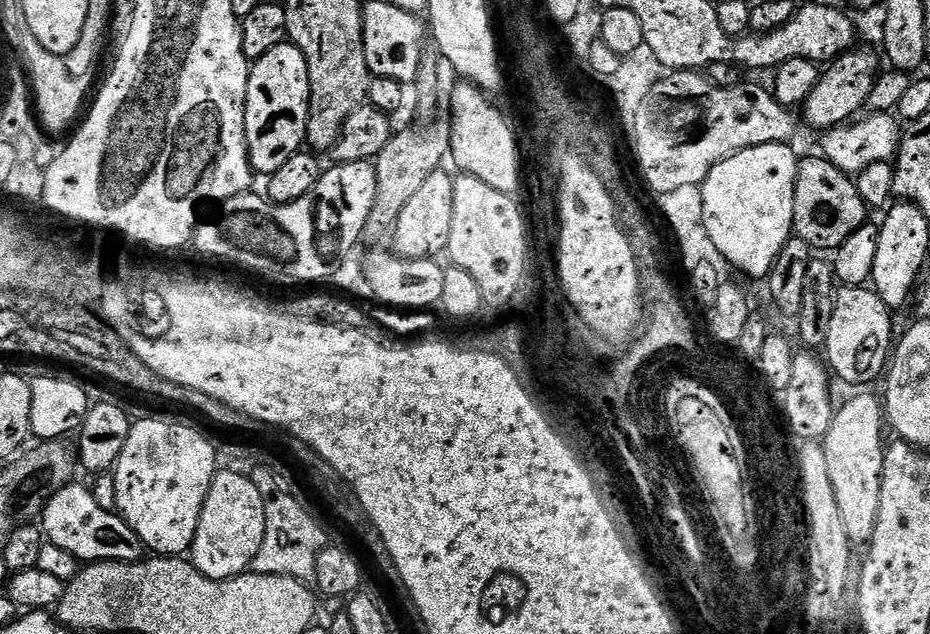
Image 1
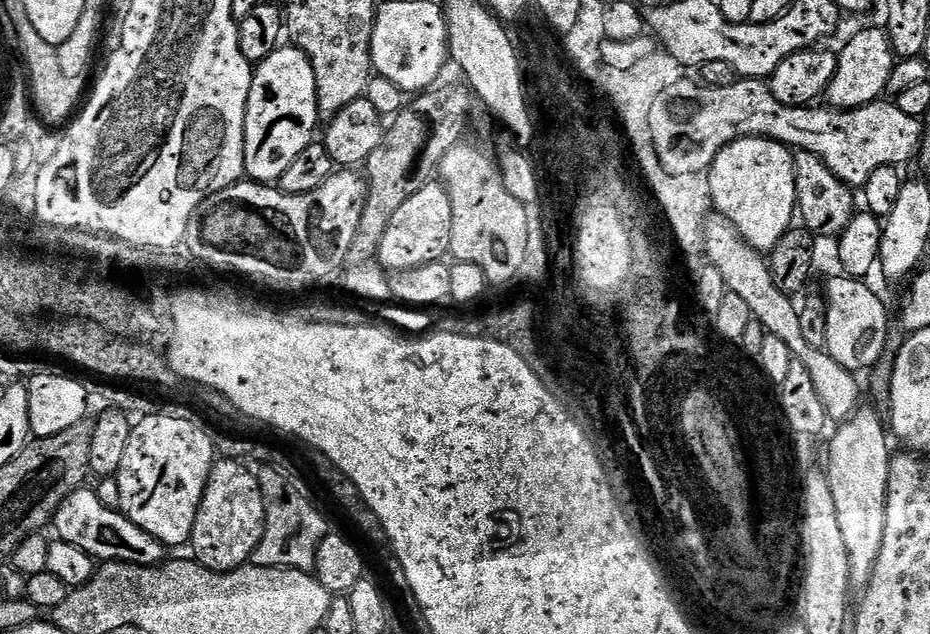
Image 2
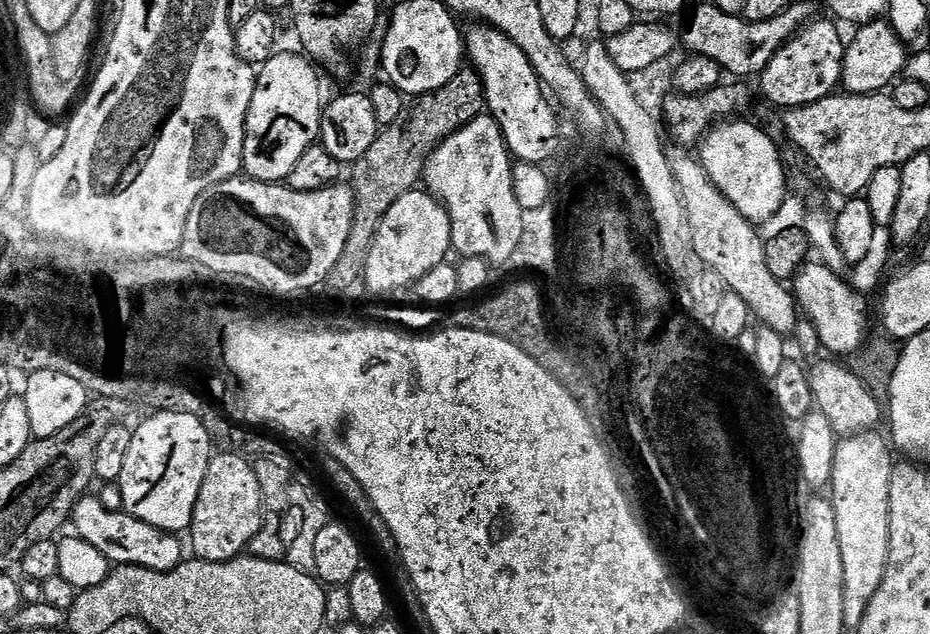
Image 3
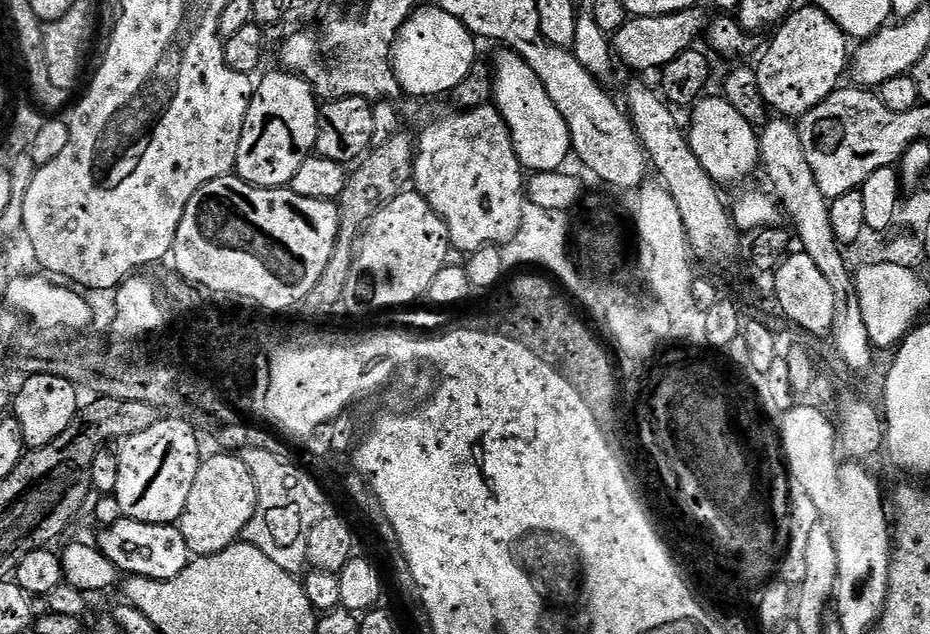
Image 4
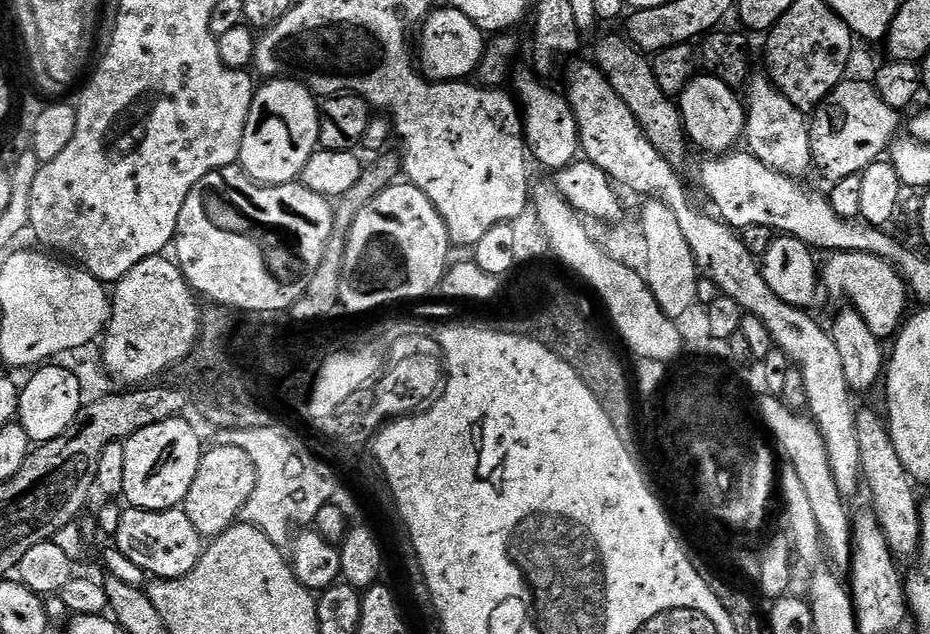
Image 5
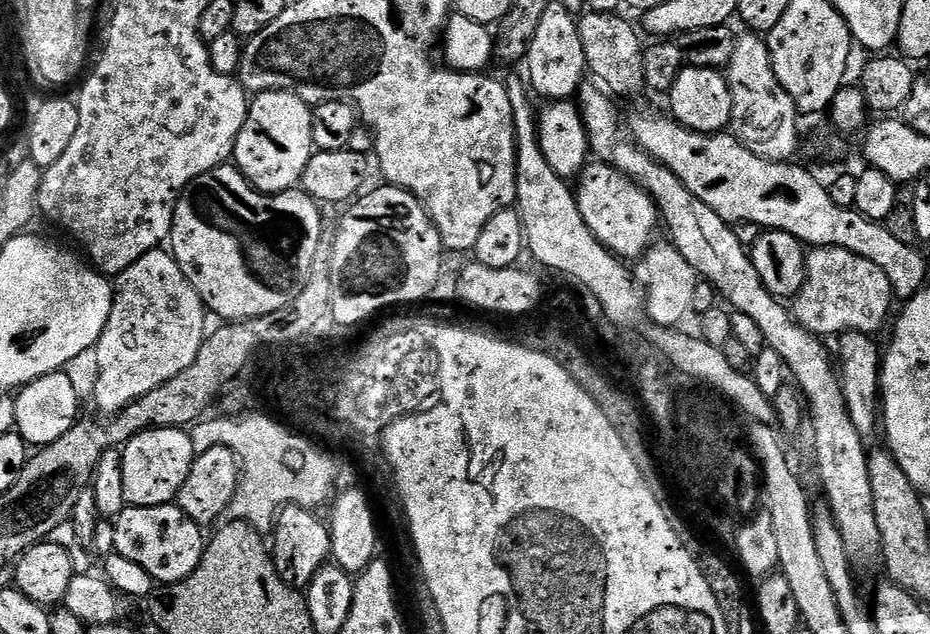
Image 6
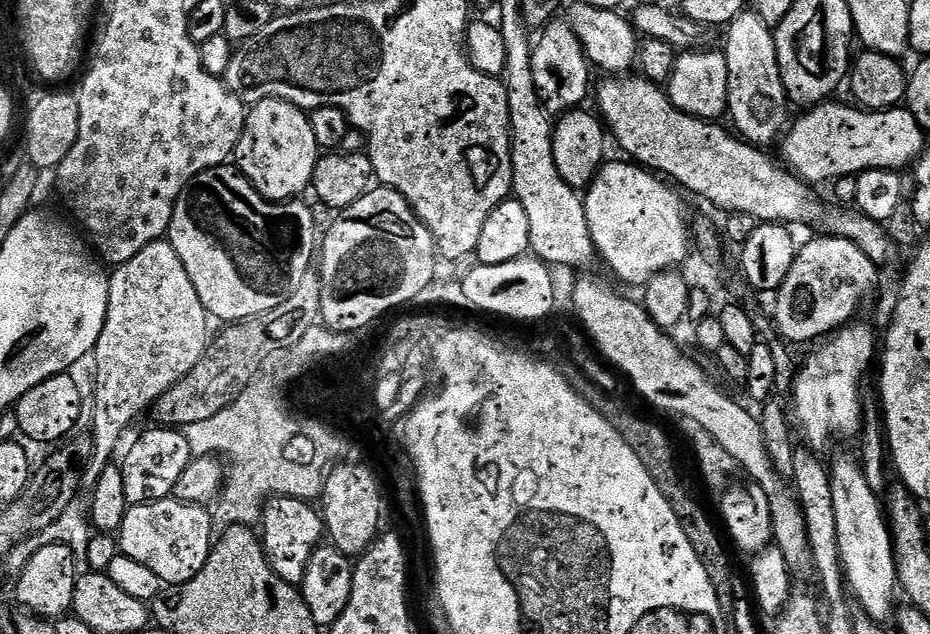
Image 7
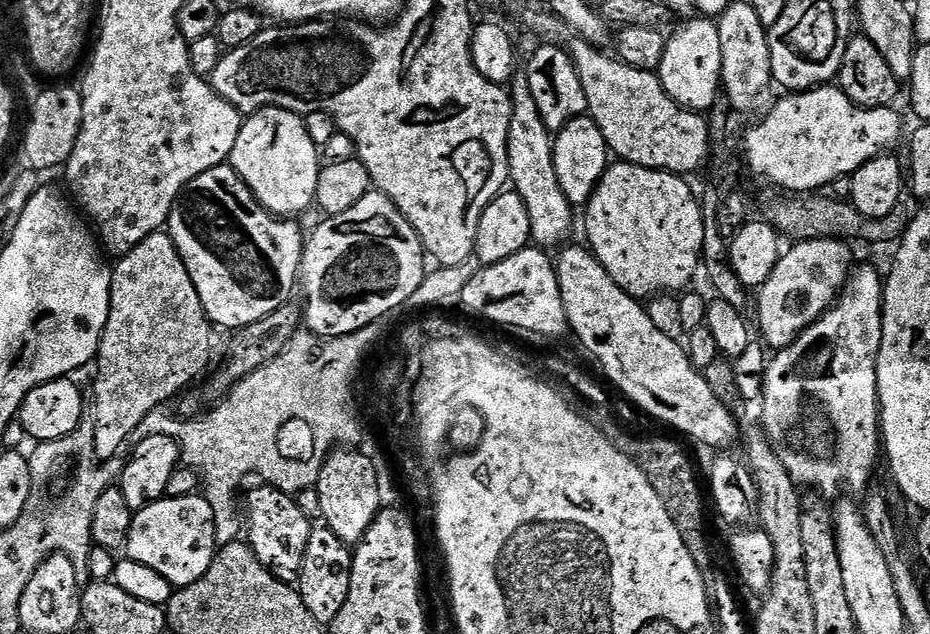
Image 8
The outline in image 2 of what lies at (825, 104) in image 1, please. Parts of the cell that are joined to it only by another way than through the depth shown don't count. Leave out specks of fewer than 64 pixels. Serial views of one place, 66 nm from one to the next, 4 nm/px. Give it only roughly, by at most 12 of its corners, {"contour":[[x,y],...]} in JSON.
{"contour":[[883,27],[839,49],[826,93],[833,108],[861,108],[888,92],[896,61]]}

